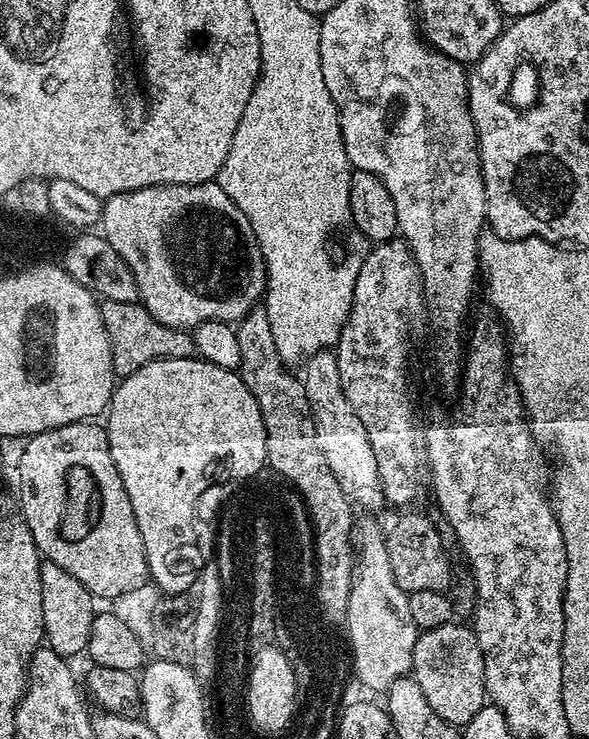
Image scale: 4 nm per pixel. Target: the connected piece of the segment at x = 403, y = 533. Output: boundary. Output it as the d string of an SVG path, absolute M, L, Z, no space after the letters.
M408 512L396 520L396 525L386 532L390 570L394 570L394 582L404 592L418 590L438 590L448 592L452 584L452 564L448 561L448 552L444 549L444 540L436 529L436 524L420 512Z

